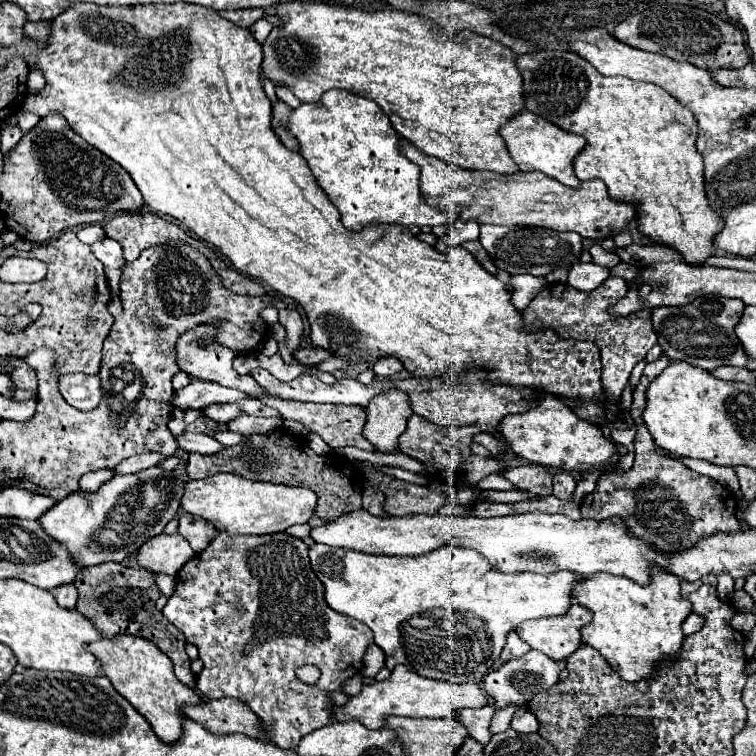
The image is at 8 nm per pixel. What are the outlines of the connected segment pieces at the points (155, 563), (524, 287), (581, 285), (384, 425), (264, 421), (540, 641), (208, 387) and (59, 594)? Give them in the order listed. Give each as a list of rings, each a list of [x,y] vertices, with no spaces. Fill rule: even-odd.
[[[160,534],[150,538],[138,550],[136,560],[142,568],[150,572],[174,576],[192,556],[194,550],[190,550],[190,544],[180,534]]]
[[[518,274],[518,276],[512,276],[510,278],[510,284],[514,286],[514,292],[512,292],[512,300],[514,304],[518,306],[518,310],[524,310],[530,300],[542,290],[546,288],[546,278],[534,278],[534,276],[528,276],[528,274]]]
[[[576,262],[570,270],[568,284],[582,292],[590,292],[590,290],[596,290],[608,276],[610,276],[610,268],[598,266],[594,262],[588,262],[588,264]]]
[[[384,390],[376,394],[366,406],[368,422],[364,436],[380,452],[398,452],[398,436],[404,432],[412,408],[408,396],[402,390]]]
[[[238,416],[236,420],[230,420],[230,424],[226,424],[230,432],[238,432],[244,436],[250,434],[260,434],[260,432],[268,432],[274,430],[274,426],[282,426],[280,418],[250,418],[250,416]]]
[[[574,604],[562,616],[546,616],[524,622],[518,630],[518,636],[530,644],[530,648],[546,654],[556,662],[562,662],[580,648],[580,630],[590,622],[592,612],[580,604]]]
[[[194,380],[186,388],[176,390],[168,404],[174,408],[178,406],[178,408],[188,410],[188,408],[206,408],[206,406],[216,404],[216,402],[236,402],[242,398],[248,398],[248,396],[240,390],[224,388],[224,386],[218,386],[216,382]]]
[[[62,584],[58,588],[52,590],[56,602],[64,608],[76,608],[76,600],[78,600],[78,590],[74,584]]]

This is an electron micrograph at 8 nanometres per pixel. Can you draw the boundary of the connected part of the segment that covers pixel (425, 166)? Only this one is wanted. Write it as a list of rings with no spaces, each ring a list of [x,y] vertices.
[[[400,138],[398,150],[410,158],[410,162],[420,166],[420,194],[428,206],[444,212],[462,206],[462,212],[454,222],[476,220],[478,224],[526,224],[558,232],[578,232],[582,238],[602,240],[622,232],[626,224],[636,218],[636,210],[630,204],[608,198],[608,190],[602,180],[590,180],[580,188],[568,188],[540,172],[518,172],[506,176],[482,170],[462,170],[424,154],[406,138]]]

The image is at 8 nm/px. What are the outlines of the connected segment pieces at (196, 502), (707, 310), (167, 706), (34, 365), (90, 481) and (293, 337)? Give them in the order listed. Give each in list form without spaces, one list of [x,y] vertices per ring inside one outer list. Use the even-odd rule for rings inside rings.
[[[214,474],[204,480],[190,480],[184,488],[182,508],[192,516],[200,516],[218,530],[236,534],[276,534],[288,526],[306,524],[314,516],[316,494],[302,486],[282,486],[270,482],[252,482],[234,474]]]
[[[698,298],[698,302],[692,302],[690,306],[662,306],[652,310],[652,324],[660,348],[672,360],[684,360],[702,370],[712,370],[720,364],[754,370],[750,366],[750,356],[746,356],[738,336],[734,334],[742,312],[744,302],[738,302],[736,298]]]
[[[134,636],[102,638],[86,648],[102,662],[102,672],[110,678],[116,692],[122,694],[150,722],[154,734],[164,744],[178,742],[182,736],[182,720],[186,718],[180,712],[180,706],[198,704],[202,698],[196,698],[196,692],[174,676],[170,658],[166,658],[152,642],[146,642],[146,638]]]
[[[38,348],[34,350],[30,356],[24,358],[32,370],[36,372],[44,372],[44,370],[52,370],[54,368],[54,360],[56,360],[56,354],[50,350],[50,348]]]
[[[102,468],[102,470],[96,470],[96,472],[90,472],[90,474],[84,474],[80,478],[80,488],[82,490],[96,490],[102,482],[110,480],[114,476],[114,470],[110,468]]]
[[[278,310],[278,324],[284,326],[286,334],[288,334],[288,348],[292,352],[298,350],[298,344],[300,344],[300,336],[302,336],[302,330],[304,330],[304,324],[302,324],[302,318],[296,310]]]

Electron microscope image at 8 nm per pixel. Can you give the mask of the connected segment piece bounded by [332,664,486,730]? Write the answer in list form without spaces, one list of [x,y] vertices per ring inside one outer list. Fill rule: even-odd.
[[[398,664],[390,678],[374,684],[364,684],[360,694],[352,696],[344,706],[332,706],[332,716],[334,720],[358,720],[366,728],[378,730],[384,726],[384,718],[388,716],[410,716],[410,718],[456,718],[456,712],[462,708],[482,708],[486,706],[486,696],[478,688],[478,684],[452,684],[452,682],[442,682],[442,680],[430,680],[422,678],[414,672],[410,672],[404,664]]]

